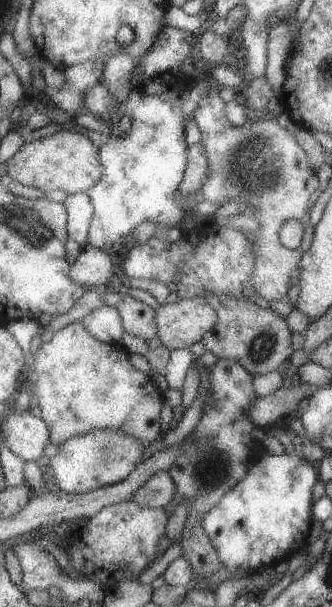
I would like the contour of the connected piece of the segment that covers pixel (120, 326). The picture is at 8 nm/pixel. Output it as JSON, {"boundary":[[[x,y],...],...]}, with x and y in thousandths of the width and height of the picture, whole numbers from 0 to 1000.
{"boundary":[[[337,504],[274,514],[262,522],[244,527],[292,558],[316,565],[364,567],[364,558],[377,552],[380,539],[364,514]]]}

